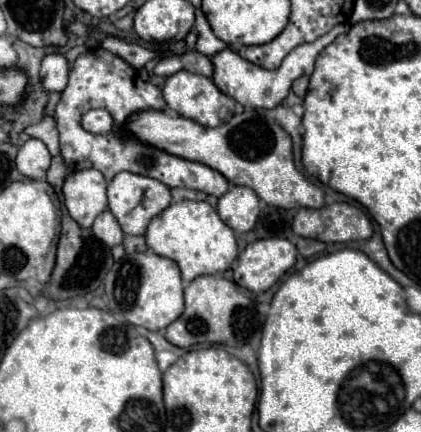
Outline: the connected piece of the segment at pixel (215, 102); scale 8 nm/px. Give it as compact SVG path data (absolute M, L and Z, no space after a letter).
M181 70L165 80L163 96L165 96L165 102L171 110L175 110L177 114L181 114L185 118L199 122L201 126L219 126L219 124L231 120L231 116L235 112L235 100L231 100L227 94L223 94L213 84L211 78L199 76L199 74L187 72L187 70Z

